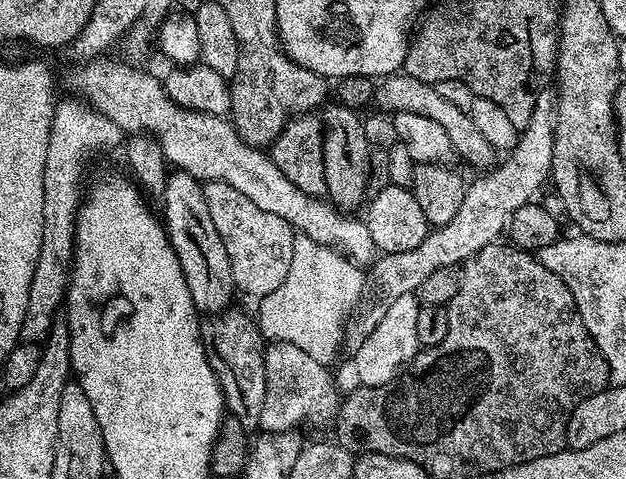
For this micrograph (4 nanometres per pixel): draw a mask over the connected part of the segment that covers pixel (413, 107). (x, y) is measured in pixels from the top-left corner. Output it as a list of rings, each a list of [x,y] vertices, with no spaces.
[[[398,73],[395,75],[384,76],[385,83],[376,88],[375,103],[382,112],[396,113],[403,111],[405,113],[419,113],[419,117],[431,117],[431,121],[443,125],[443,129],[447,129],[447,137],[451,140],[456,156],[465,163],[470,163],[473,167],[485,167],[481,169],[489,169],[498,162],[499,151],[491,145],[491,141],[487,141],[487,137],[483,137],[483,133],[479,133],[479,128],[475,126],[475,121],[469,115],[468,111],[458,109],[457,106],[451,105],[447,100],[439,94],[436,86],[432,83],[424,83],[415,77]]]

